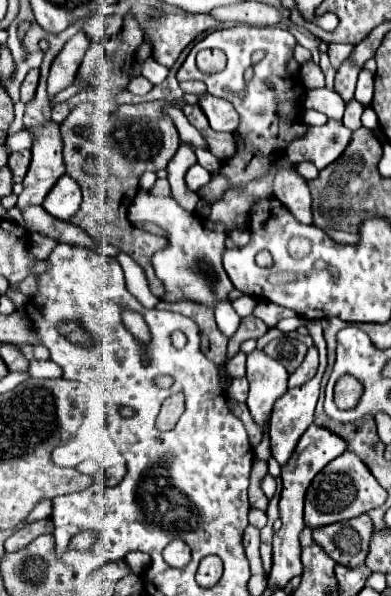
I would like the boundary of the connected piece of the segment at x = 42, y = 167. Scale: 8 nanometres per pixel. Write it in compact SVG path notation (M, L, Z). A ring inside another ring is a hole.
M49 121L43 127L33 127L35 143L33 143L33 157L29 171L23 179L23 193L19 195L17 207L23 209L27 205L41 205L45 195L57 183L57 179L65 173L63 165L63 141L59 133L59 125Z

